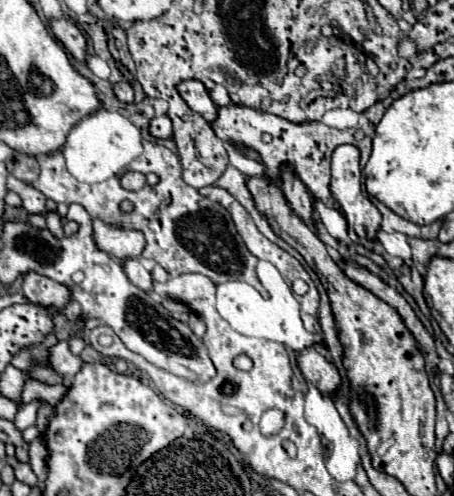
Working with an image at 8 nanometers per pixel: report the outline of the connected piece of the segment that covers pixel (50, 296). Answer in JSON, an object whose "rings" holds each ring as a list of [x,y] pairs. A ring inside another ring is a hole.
{"rings":[[[37,273],[25,275],[23,293],[29,301],[33,301],[37,305],[57,307],[57,309],[63,309],[71,301],[71,293],[69,293],[69,289],[65,289],[65,285],[49,279],[49,277],[37,275]]]}

